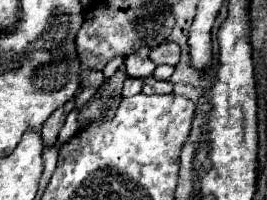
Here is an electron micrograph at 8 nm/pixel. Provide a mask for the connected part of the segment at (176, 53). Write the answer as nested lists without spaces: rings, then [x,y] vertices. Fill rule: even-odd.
[[[166,43],[166,45],[158,45],[156,49],[152,49],[150,59],[156,65],[176,65],[180,61],[180,47],[176,43]]]

